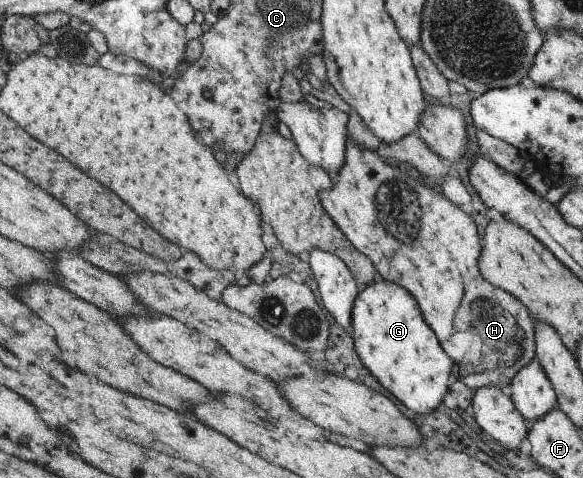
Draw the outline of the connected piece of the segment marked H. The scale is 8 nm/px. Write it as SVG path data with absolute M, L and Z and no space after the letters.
M348 137L345 142L345 155L341 167L332 176L333 185L324 191L319 192L319 201L324 212L332 219L332 222L340 229L340 232L346 239L352 243L358 252L367 256L373 264L378 278L396 283L404 288L406 292L412 295L420 309L424 322L433 330L436 335L440 348L446 353L446 356L452 360L452 378L458 378L470 389L476 389L483 386L498 387L504 391L507 390L512 377L534 358L535 344L533 341L533 318L527 311L527 308L516 300L510 293L492 286L480 276L477 267L477 258L480 256L481 245L478 239L478 232L471 215L460 210L458 206L452 204L442 192L437 192L425 184L421 184L416 178L409 176L402 165L394 161L383 159L376 150L362 149L354 144Z

